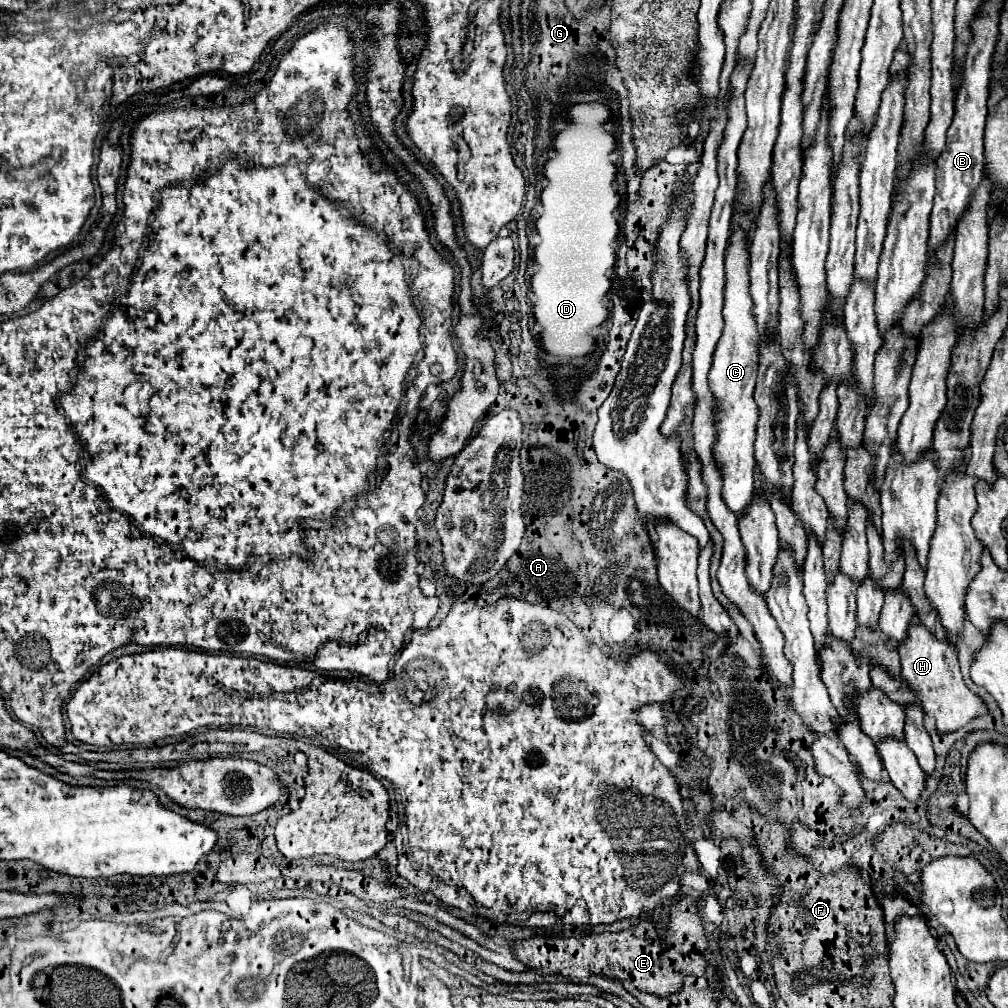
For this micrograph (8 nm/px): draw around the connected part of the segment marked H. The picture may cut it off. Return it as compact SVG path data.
M920 620L908 626L908 636L898 646L902 662L902 678L910 688L918 688L922 694L922 708L936 720L938 732L954 732L964 728L978 714L986 712L986 704L978 694L974 694L958 668L958 650L948 638L936 638Z

